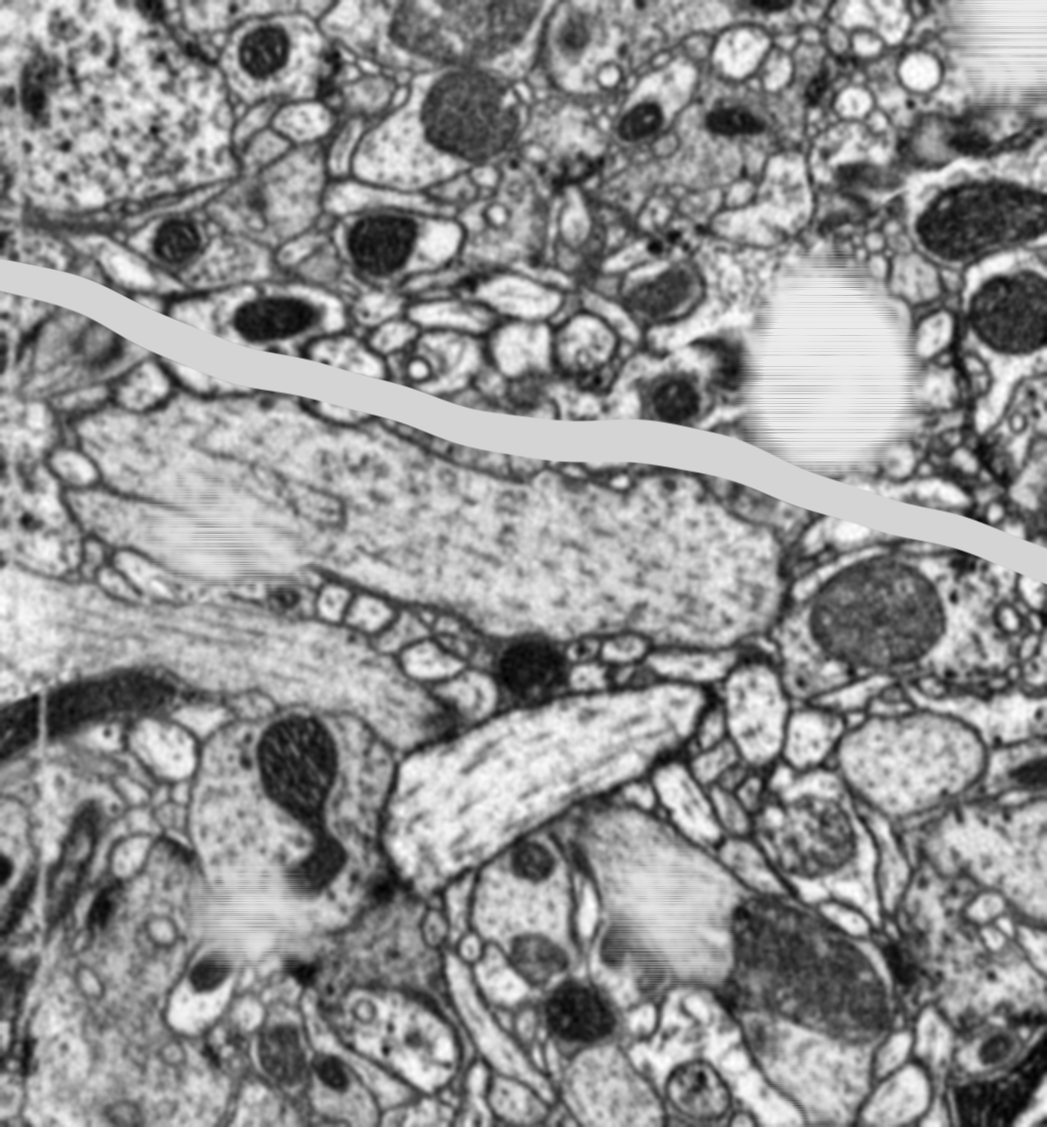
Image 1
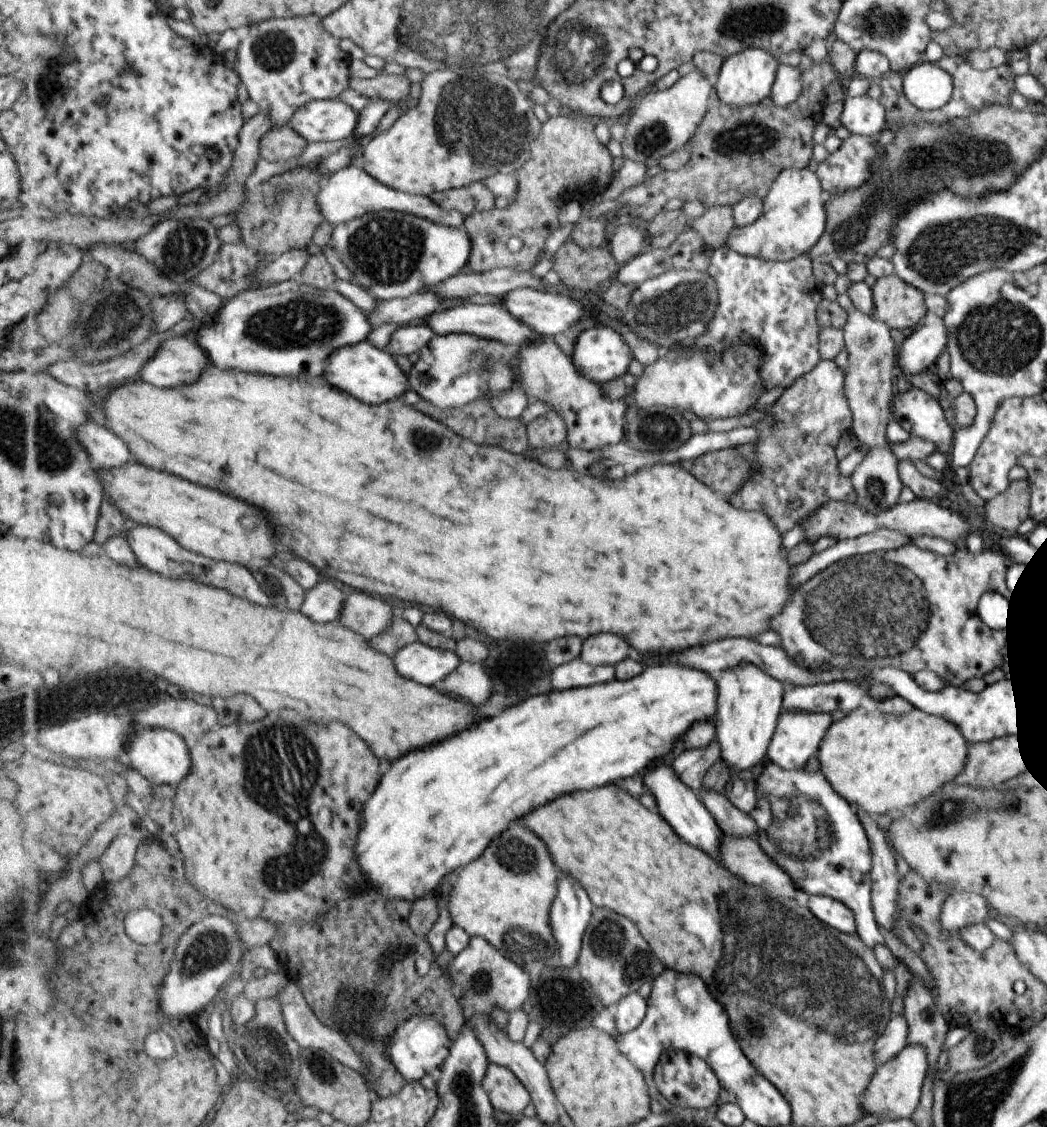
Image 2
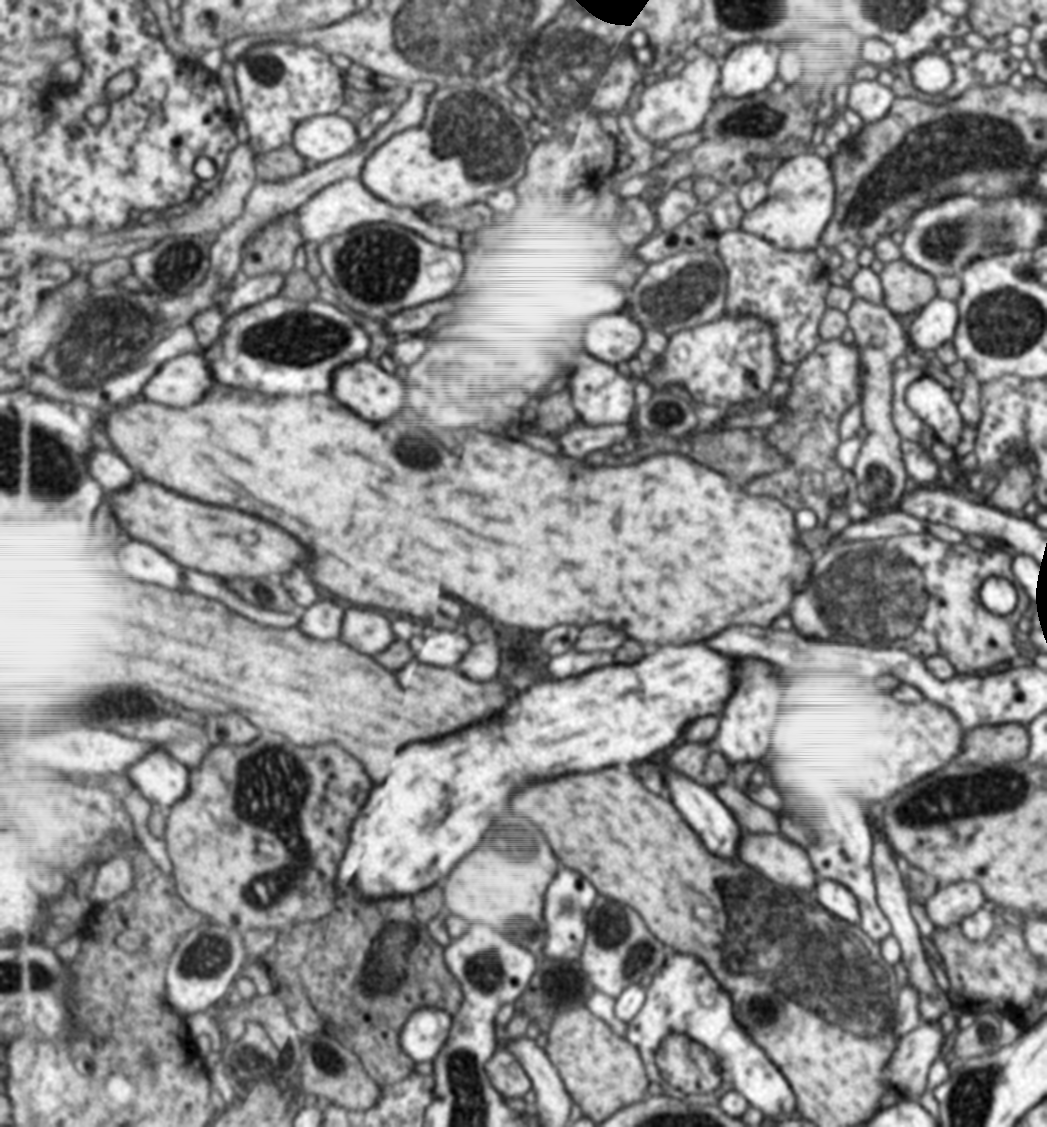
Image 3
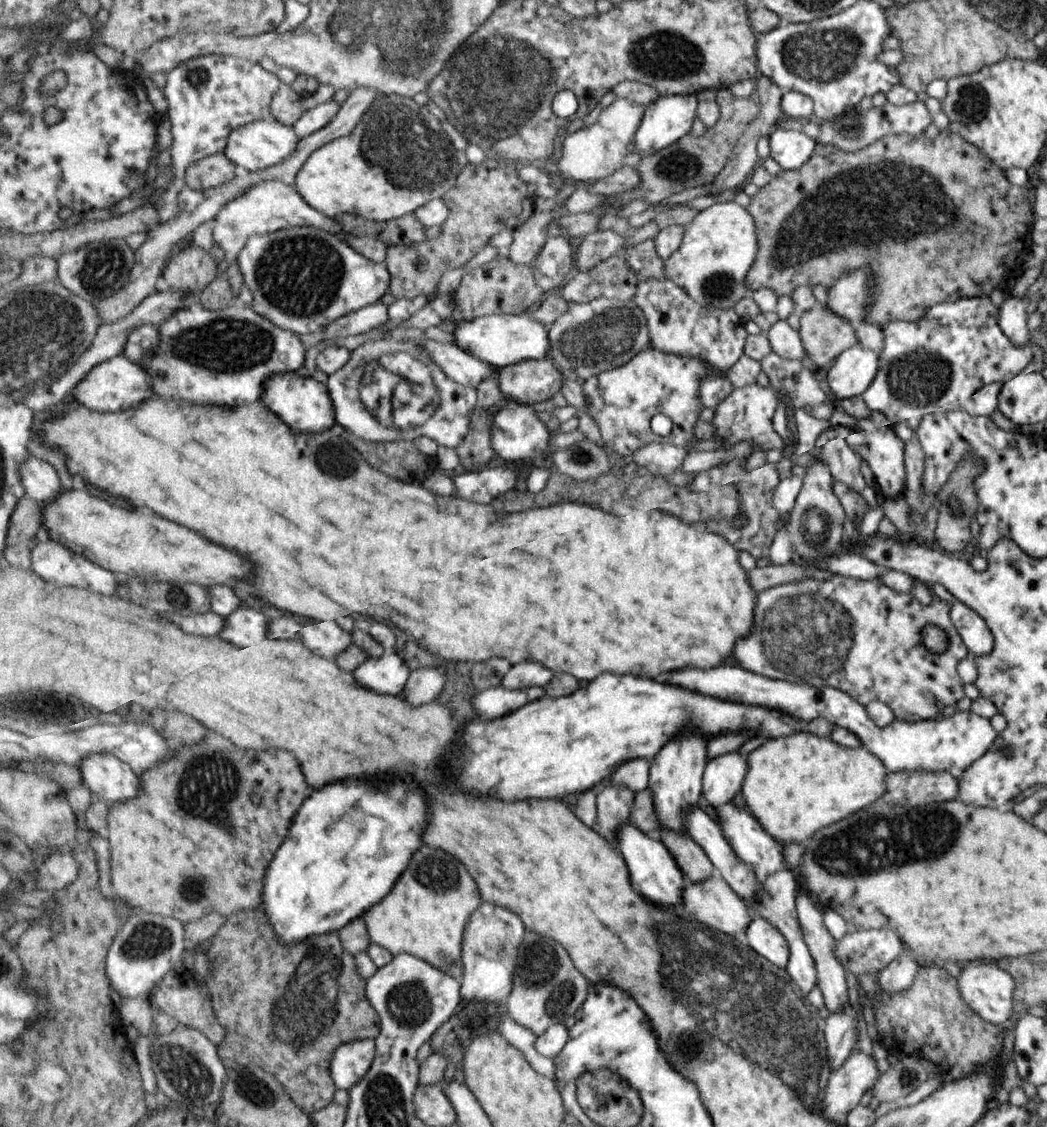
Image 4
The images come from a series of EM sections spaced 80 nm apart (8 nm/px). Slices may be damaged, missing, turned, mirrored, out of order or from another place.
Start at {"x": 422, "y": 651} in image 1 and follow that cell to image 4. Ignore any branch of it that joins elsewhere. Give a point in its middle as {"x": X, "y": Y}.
{"x": 390, "y": 675}

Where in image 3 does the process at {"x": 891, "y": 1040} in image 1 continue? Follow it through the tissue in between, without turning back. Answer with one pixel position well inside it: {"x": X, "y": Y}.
{"x": 908, "y": 1017}

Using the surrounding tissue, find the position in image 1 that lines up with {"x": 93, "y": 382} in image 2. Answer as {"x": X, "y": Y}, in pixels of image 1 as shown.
{"x": 73, "y": 412}

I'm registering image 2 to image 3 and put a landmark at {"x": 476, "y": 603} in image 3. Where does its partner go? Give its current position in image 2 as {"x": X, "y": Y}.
{"x": 471, "y": 618}

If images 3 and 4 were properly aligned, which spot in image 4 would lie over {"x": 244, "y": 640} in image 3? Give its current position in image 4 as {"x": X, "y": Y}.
{"x": 161, "y": 645}

